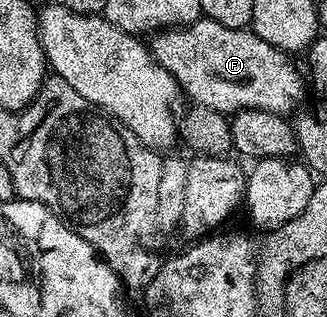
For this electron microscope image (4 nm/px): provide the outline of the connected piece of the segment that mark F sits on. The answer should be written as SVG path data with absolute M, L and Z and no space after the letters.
M201 17L187 25L155 32L151 39L153 59L172 74L181 92L188 94L193 104L223 113L266 109L288 117L297 110L296 103L303 101L304 91L306 95L305 76L304 79L300 76L299 69L288 60L291 58L250 29L230 29Z

